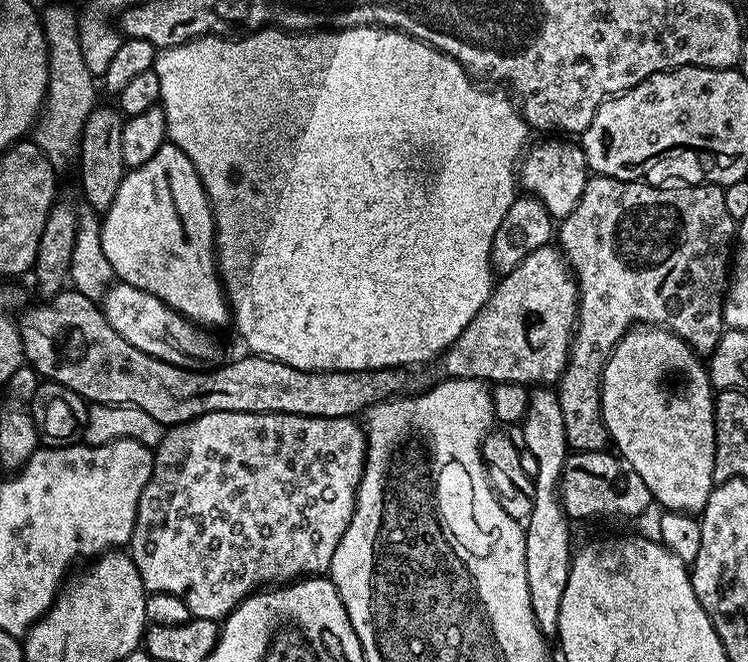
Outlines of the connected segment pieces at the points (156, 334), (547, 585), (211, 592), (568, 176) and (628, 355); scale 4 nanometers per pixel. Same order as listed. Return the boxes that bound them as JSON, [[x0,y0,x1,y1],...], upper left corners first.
[[102,282,221,370],[518,387,574,638],[130,412,368,622],[518,138,590,222],[600,324,716,514]]

